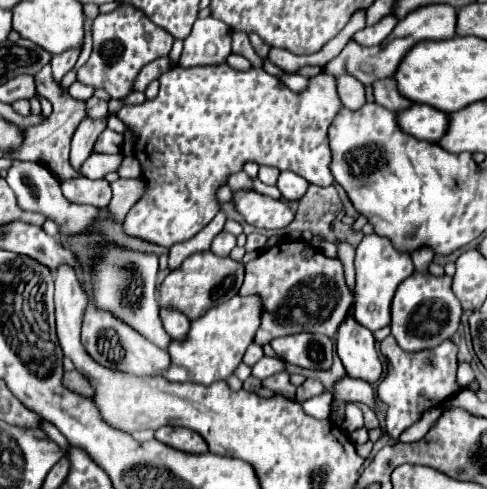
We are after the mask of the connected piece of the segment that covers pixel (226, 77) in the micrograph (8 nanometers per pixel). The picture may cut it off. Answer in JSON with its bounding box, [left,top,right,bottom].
[118,66,342,248]

